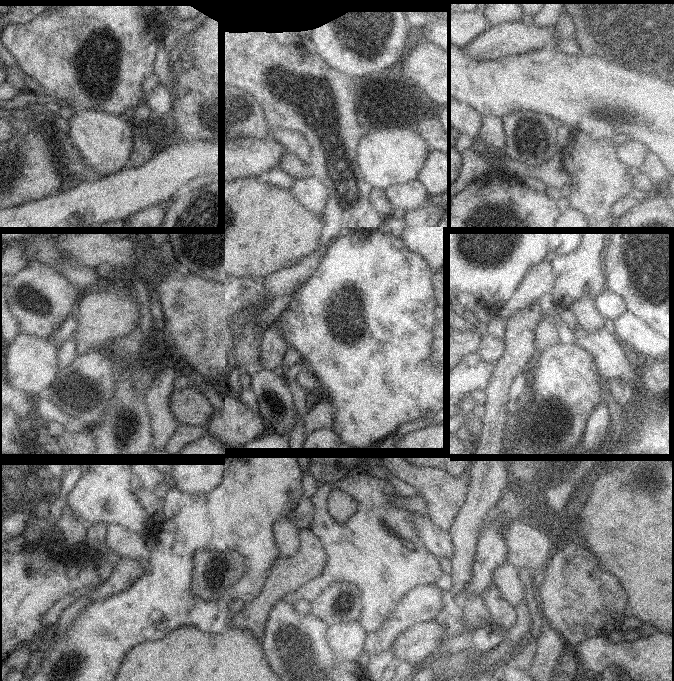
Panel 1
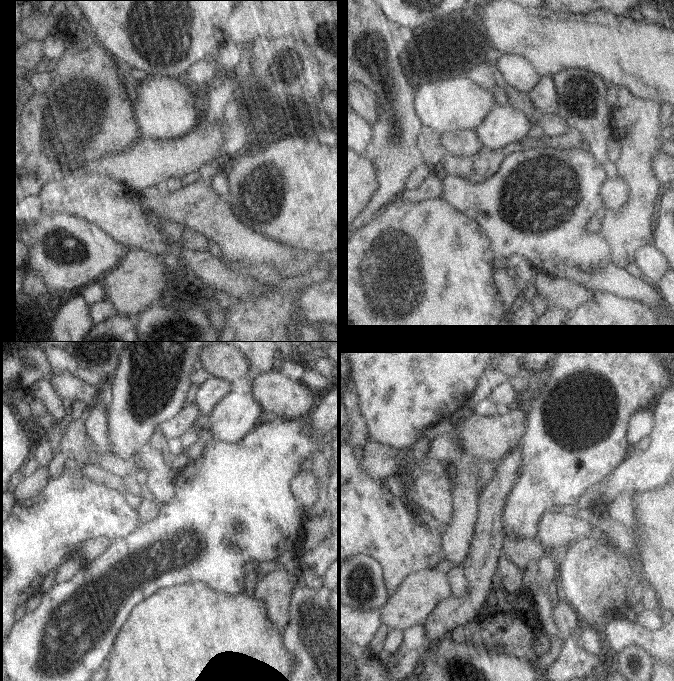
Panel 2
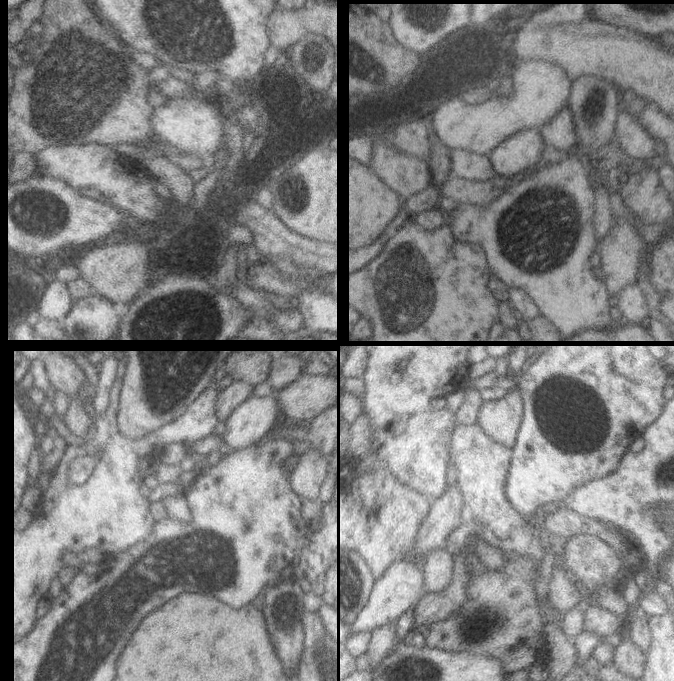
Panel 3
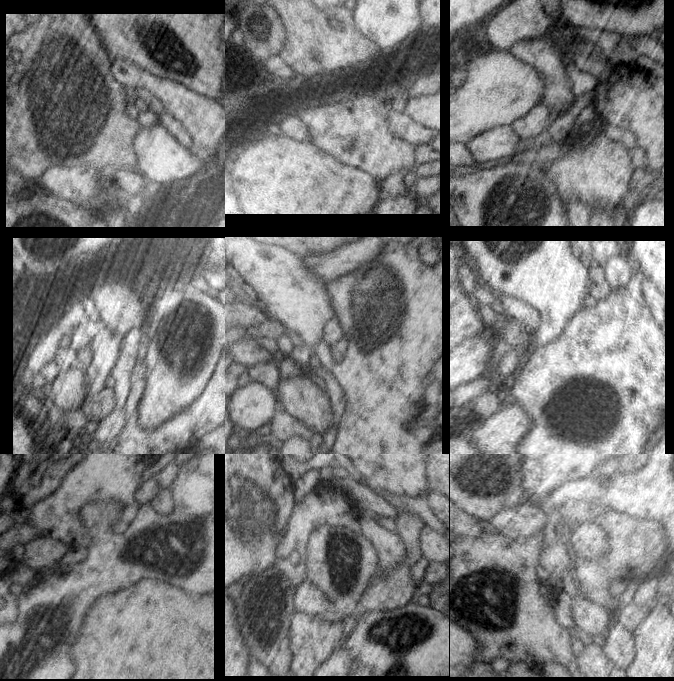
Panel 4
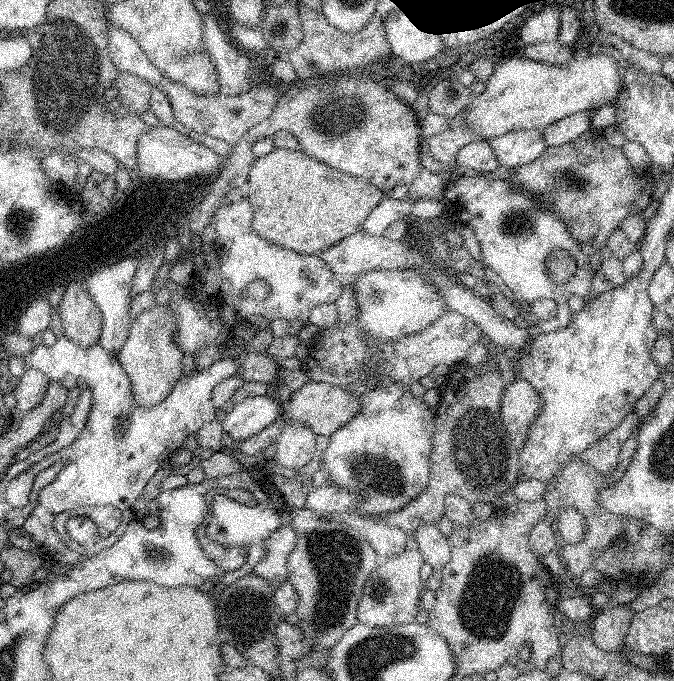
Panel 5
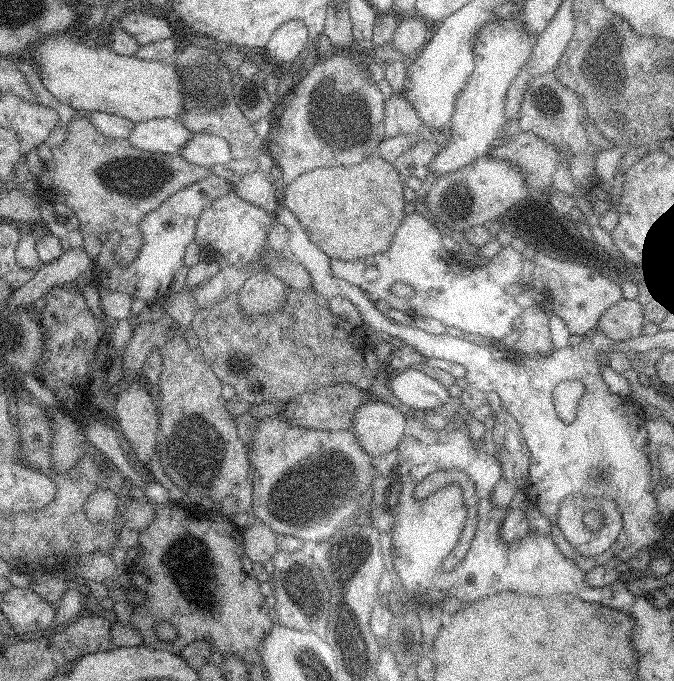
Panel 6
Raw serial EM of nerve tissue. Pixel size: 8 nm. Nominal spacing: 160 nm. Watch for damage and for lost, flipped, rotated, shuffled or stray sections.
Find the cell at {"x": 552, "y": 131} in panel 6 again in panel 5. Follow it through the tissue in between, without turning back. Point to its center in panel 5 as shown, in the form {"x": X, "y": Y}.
{"x": 138, "y": 94}

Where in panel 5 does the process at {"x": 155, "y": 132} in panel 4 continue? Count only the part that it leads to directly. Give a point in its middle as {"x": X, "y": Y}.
{"x": 162, "y": 153}

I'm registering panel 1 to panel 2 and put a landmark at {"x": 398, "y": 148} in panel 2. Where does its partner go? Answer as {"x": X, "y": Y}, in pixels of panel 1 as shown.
{"x": 347, "y": 203}

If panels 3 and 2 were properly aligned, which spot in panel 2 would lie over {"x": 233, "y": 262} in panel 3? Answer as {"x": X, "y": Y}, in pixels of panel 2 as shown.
{"x": 212, "y": 272}

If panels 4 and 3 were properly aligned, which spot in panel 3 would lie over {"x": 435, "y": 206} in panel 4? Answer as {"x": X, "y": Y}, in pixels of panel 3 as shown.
{"x": 454, "y": 228}

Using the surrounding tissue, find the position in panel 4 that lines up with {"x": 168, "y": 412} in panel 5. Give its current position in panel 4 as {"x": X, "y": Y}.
{"x": 201, "y": 392}

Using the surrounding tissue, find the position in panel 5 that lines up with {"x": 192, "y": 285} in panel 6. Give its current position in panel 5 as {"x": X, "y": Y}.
{"x": 476, "y": 290}

